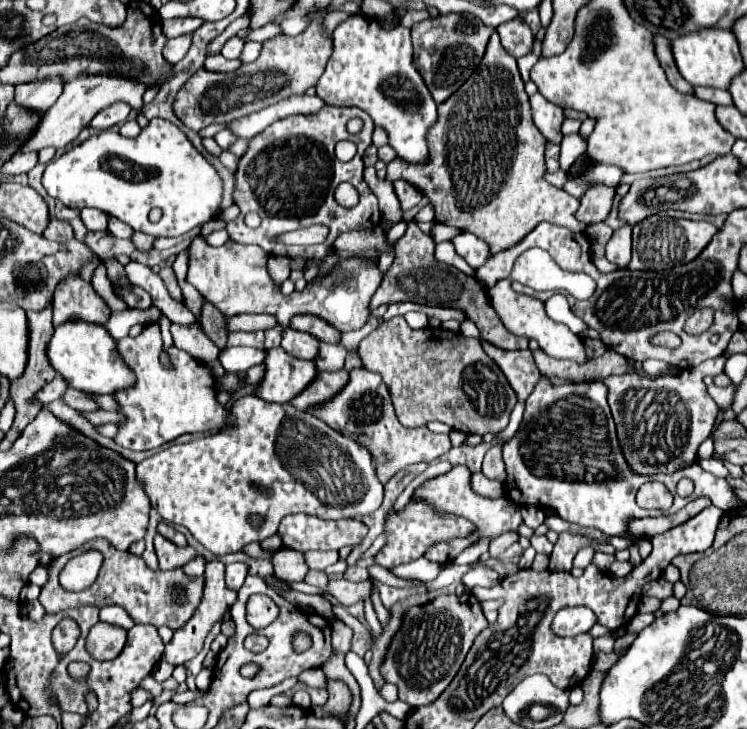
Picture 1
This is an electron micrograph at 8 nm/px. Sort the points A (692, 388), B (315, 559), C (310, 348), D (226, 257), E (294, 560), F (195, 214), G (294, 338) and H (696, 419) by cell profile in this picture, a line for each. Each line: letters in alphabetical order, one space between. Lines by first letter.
A H
B
C G
D
E
F

